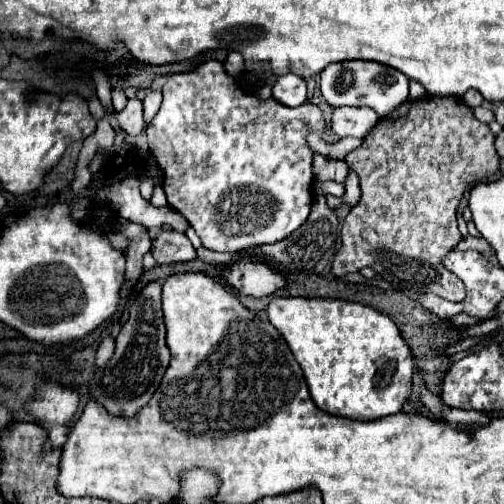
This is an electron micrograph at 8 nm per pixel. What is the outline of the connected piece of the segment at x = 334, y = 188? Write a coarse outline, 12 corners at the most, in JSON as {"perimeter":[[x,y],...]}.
{"perimeter":[[314,181],[314,193],[344,195],[344,185],[336,181]]}

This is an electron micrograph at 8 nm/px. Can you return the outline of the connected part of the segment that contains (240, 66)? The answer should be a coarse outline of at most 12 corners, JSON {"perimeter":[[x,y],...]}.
{"perimeter":[[228,53],[224,71],[228,75],[240,75],[244,71],[242,55]]}

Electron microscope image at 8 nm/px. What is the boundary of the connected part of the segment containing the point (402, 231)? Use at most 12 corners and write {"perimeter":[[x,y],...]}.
{"perimeter":[[458,97],[406,101],[344,161],[362,199],[332,275],[462,301],[442,267],[494,135]]}

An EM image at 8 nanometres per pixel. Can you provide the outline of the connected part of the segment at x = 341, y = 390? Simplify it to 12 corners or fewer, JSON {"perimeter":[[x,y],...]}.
{"perimeter":[[276,297],[322,411],[402,409],[414,359],[388,315]]}

